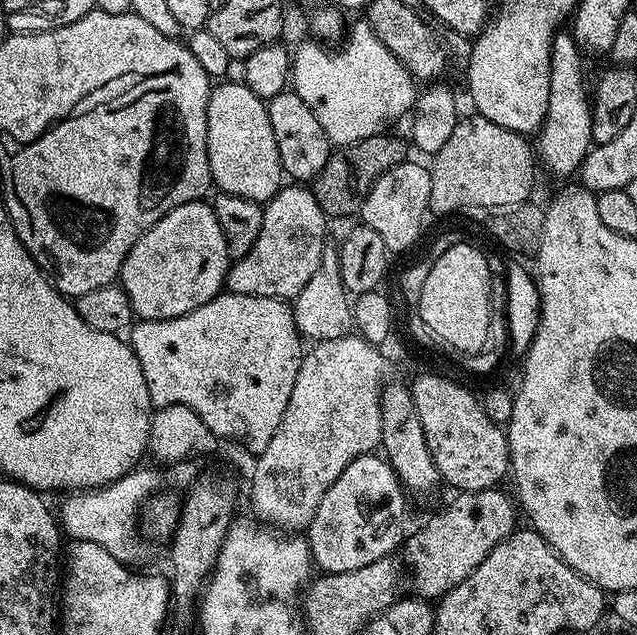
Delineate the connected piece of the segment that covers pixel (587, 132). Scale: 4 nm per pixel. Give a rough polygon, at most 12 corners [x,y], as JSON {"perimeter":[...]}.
{"perimeter":[[574,34],[551,47],[551,100],[537,155],[574,176],[593,146],[584,56]]}

